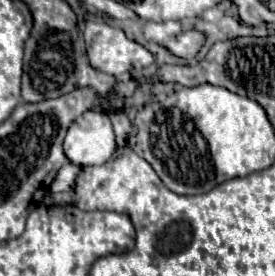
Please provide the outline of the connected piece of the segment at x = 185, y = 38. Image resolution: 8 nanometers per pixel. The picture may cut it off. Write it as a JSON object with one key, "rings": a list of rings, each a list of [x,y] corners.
{"rings":[[[184,31],[178,37],[172,37],[170,41],[162,43],[168,51],[172,51],[172,55],[176,57],[184,57],[184,59],[194,59],[196,53],[200,51],[204,43],[204,35],[200,31]]]}

